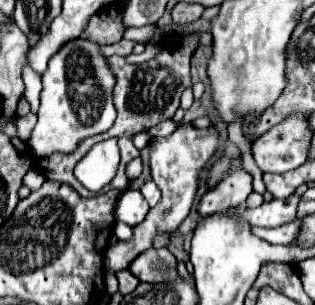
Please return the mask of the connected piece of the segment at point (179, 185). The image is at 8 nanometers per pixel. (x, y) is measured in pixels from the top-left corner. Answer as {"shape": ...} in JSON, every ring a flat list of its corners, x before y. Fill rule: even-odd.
{"shape":[[182,124,166,138,152,138,150,168,152,168,152,180,162,190,162,200,154,208,150,208,148,216,138,226,132,228,134,234,130,240,124,240,124,242,118,240,116,244,108,246,104,266,110,272,116,274,120,270,126,270,138,254,152,248,158,234,166,234,168,238,174,236,174,232,178,230,178,226,182,224,182,220,188,216,192,208,196,188,198,188,198,174,206,166,206,162,212,158,212,154,216,152,216,146,218,146,218,134,214,128,200,130,200,128,194,128,192,124]]}

